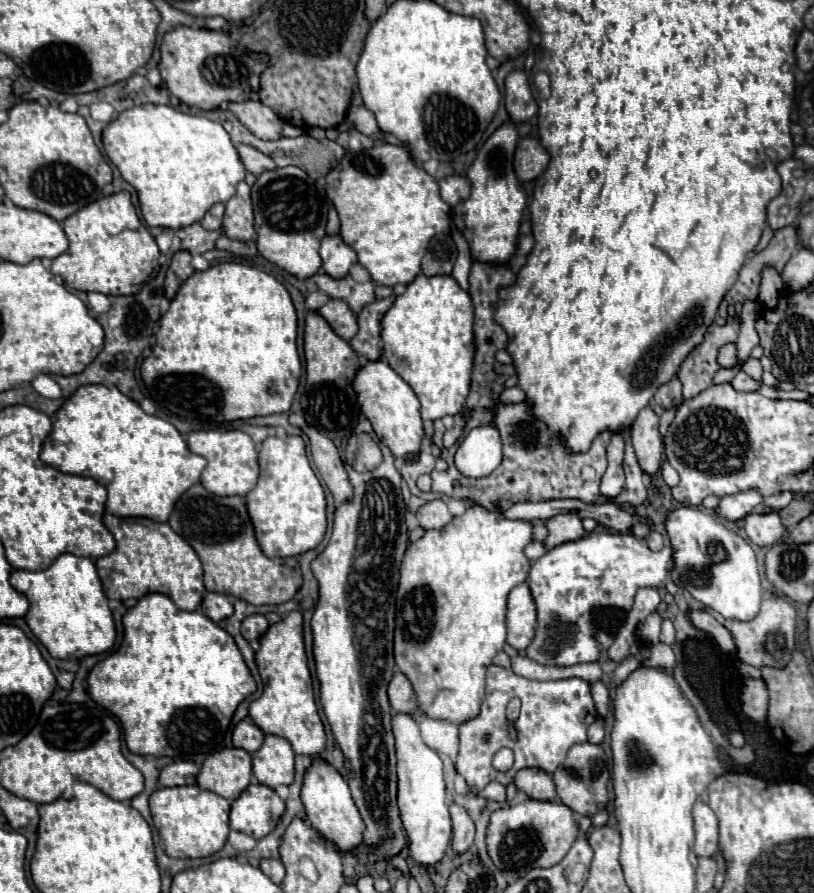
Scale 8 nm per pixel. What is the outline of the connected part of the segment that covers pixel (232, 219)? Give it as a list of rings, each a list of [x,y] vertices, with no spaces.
[[[238,182],[236,194],[226,202],[226,218],[222,224],[222,230],[226,226],[226,236],[234,240],[256,240],[254,232],[254,214],[252,214],[252,202],[250,202],[250,186],[246,182]]]

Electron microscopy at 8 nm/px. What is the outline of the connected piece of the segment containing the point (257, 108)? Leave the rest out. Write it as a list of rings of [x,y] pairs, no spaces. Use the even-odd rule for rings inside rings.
[[[260,100],[230,102],[228,110],[260,140],[278,140],[282,130],[282,120]]]

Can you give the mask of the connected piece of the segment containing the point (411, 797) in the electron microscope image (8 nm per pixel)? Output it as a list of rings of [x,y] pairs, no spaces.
[[[410,714],[392,716],[392,732],[396,738],[396,758],[398,758],[398,802],[400,816],[410,840],[410,856],[422,866],[432,866],[442,860],[450,838],[452,838],[452,820],[446,806],[444,778],[442,778],[442,760],[440,756],[422,742],[418,722]]]

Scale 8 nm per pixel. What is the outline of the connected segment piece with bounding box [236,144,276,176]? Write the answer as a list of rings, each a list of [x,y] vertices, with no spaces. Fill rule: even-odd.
[[[238,144],[236,150],[238,150],[238,156],[240,156],[244,168],[248,172],[256,174],[256,176],[260,176],[264,170],[274,170],[276,168],[276,164],[274,164],[274,160],[270,156],[262,154],[260,150],[256,150],[256,148],[248,146],[248,144]]]

